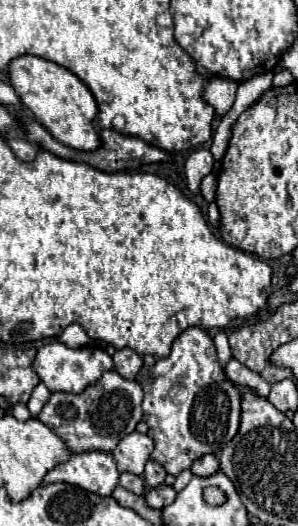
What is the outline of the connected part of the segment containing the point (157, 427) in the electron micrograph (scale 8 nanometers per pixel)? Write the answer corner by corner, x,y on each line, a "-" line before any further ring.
201,327
185,329
171,345
171,353
165,359
159,359
153,367
143,367
137,381
145,391
143,399
143,421
149,425
149,437
155,441
151,457
165,467
167,473
179,475
189,469
195,459
207,453
219,453
239,431
241,421
241,393
225,377
223,367
217,359
217,349
213,339

